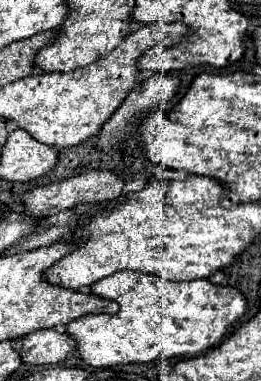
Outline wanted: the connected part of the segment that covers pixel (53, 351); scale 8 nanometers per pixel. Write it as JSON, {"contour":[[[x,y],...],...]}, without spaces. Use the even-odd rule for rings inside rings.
{"contour":[[[41,329],[19,339],[17,353],[25,365],[55,365],[73,353],[73,341],[55,329]]]}

